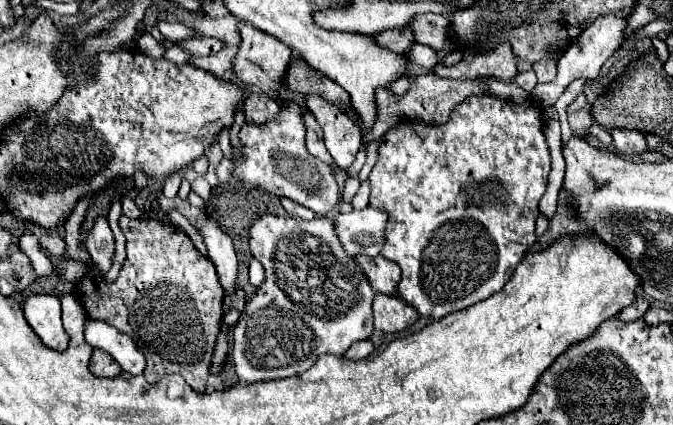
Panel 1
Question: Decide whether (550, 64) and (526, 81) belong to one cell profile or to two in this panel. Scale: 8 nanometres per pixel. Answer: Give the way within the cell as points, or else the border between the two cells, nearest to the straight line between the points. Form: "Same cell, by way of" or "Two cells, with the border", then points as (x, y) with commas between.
Two cells, with the border (532, 68), (537, 77), (537, 84)

